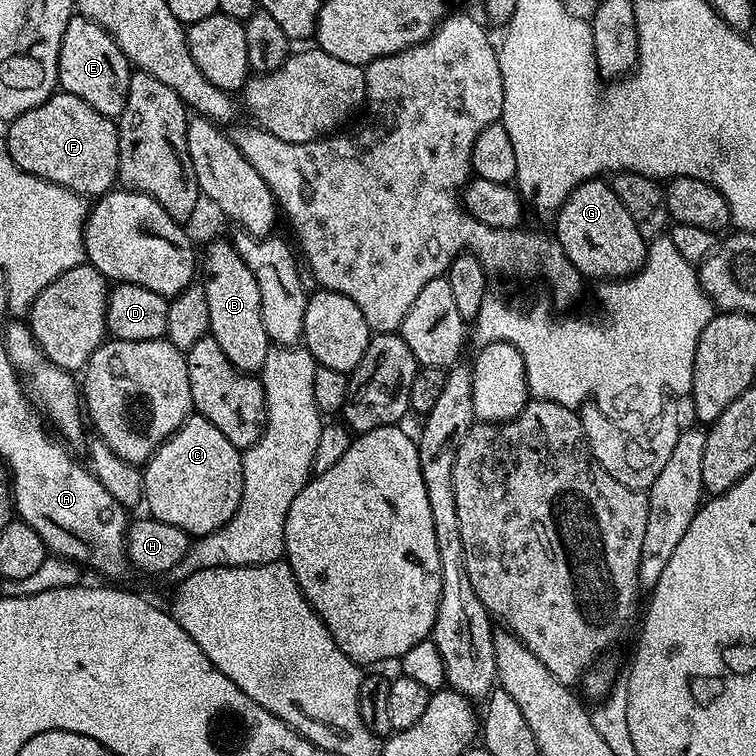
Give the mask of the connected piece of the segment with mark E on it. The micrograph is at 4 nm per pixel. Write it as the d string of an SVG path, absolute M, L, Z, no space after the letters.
M73 15L72 21L66 26L66 34L62 34L58 58L56 79L63 91L82 98L82 102L94 106L94 110L104 116L119 118L126 106L132 73L129 60L110 33L82 15Z

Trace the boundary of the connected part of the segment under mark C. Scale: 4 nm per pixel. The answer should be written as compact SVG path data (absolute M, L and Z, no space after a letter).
M199 414L189 416L143 465L142 500L148 503L147 515L178 526L193 538L218 530L238 510L243 461L241 449L235 448L214 422Z

